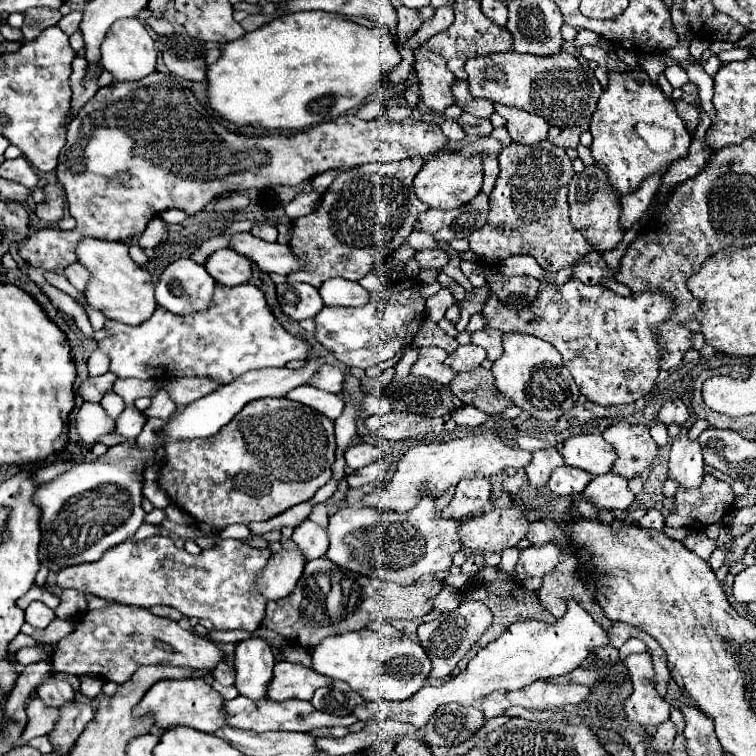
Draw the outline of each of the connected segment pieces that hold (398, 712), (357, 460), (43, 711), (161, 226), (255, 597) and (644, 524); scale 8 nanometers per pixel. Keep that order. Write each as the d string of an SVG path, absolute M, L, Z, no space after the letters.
M573 598L567 602L567 612L563 618L555 620L555 624L547 624L541 620L519 620L511 624L497 640L489 642L485 648L477 652L477 656L467 664L467 668L441 686L423 686L415 696L401 702L363 702L359 704L353 714L363 722L379 722L379 720L399 720L411 722L413 726L421 728L427 724L429 716L443 704L457 702L463 706L473 704L475 700L491 694L493 690L519 690L529 686L539 678L555 678L565 676L575 670L591 652L593 648L607 646L609 636L601 624L597 624Z
M361 442L361 444L355 444L355 446L347 448L347 452L345 452L347 466L353 468L353 470L369 466L369 464L381 460L381 458L383 458L383 454L381 454L379 446L375 446L375 444L363 444Z
M29 698L27 718L29 722L21 734L21 742L29 742L31 738L49 734L55 728L55 722L59 720L59 708L45 706L41 698Z
M157 216L157 218L153 218L153 220L147 224L147 230L141 234L139 244L141 244L143 248L155 248L155 246L161 242L163 232L165 232L165 222Z
M157 534L141 542L125 540L121 546L107 550L93 564L63 568L57 574L57 586L139 608L165 604L177 608L187 618L209 620L215 630L239 628L253 632L261 626L265 616L267 598L257 588L257 576L263 572L269 558L271 550L251 548L241 540L221 540L217 546L193 556L179 550L171 538Z
M649 510L641 520L639 520L641 528L653 528L653 530L663 530L665 528L665 516L659 510Z

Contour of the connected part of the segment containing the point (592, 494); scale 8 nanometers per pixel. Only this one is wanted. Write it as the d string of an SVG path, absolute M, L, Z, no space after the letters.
M613 472L595 476L583 494L595 506L607 510L629 510L635 502L635 494L629 490L627 478Z

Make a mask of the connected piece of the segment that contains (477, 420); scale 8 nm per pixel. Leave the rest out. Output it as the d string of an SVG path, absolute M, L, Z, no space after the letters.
M461 406L455 412L451 412L451 418L459 424L459 426L481 426L489 420L489 416L473 406Z

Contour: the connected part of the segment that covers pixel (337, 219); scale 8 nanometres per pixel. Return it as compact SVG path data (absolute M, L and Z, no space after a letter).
M405 158L391 164L365 164L341 172L323 194L319 208L309 216L293 220L293 238L289 246L297 256L301 256L307 262L307 268L303 272L289 274L287 282L307 282L319 288L325 280L337 276L347 280L359 280L367 272L371 272L375 264L383 262L389 254L393 254L413 232L419 214L427 210L427 206L419 202L413 192L413 178L421 170L421 166L423 158Z

